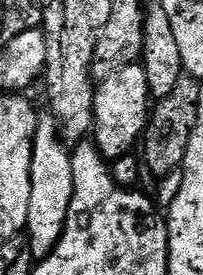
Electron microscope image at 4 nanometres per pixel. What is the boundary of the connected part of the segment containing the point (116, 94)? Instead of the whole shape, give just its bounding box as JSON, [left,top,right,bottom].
[92,64,152,160]

